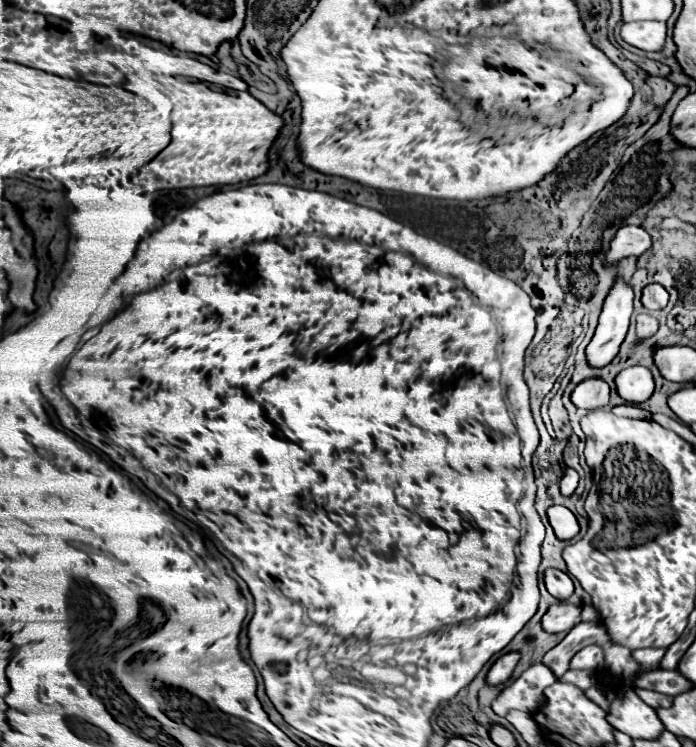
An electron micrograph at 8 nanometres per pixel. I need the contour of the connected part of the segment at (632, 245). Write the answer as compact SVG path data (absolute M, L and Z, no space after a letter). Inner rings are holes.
M624 227L620 229L620 233L616 233L610 251L608 251L608 261L618 261L622 257L638 257L642 253L646 253L652 247L652 237L642 229L642 227Z

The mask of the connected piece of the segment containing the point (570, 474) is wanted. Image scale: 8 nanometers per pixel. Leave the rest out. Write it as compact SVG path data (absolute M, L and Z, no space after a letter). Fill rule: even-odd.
M566 469L564 477L560 481L560 493L568 497L568 495L572 495L576 491L576 487L578 487L578 473L574 469Z

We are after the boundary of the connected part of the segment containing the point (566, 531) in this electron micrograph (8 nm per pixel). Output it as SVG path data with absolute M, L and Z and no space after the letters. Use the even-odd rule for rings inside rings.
M554 505L548 509L548 521L560 541L568 541L580 531L574 513L562 505Z

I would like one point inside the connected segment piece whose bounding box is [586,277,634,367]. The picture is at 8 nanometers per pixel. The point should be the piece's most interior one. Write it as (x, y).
(611, 330)

